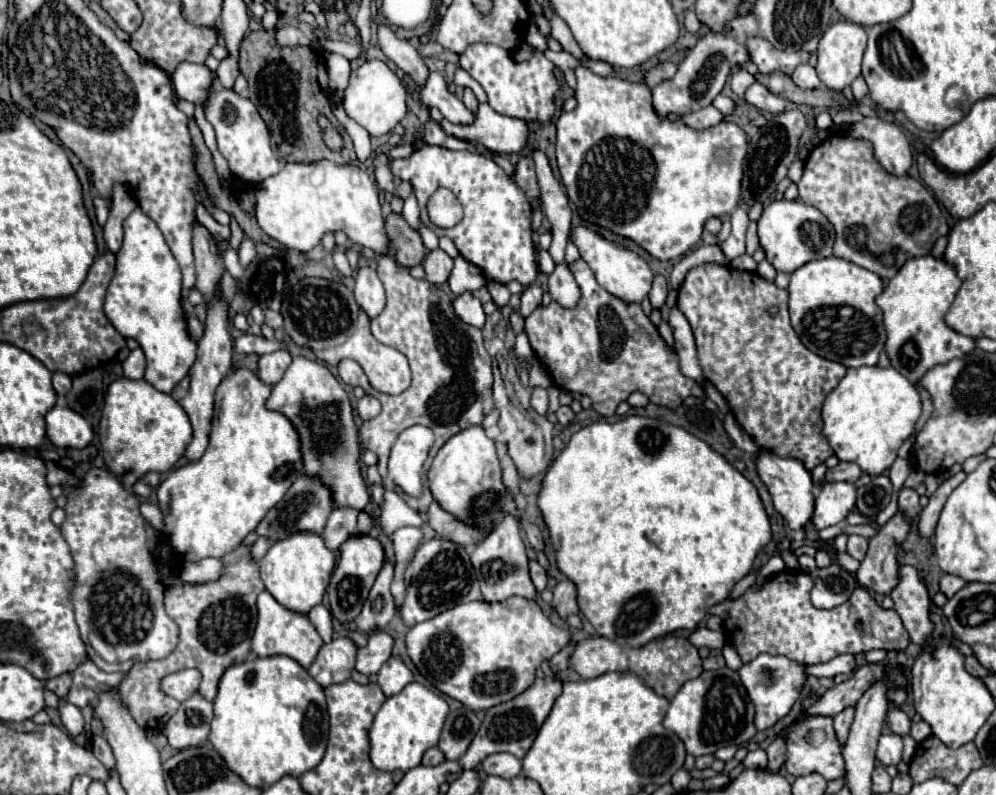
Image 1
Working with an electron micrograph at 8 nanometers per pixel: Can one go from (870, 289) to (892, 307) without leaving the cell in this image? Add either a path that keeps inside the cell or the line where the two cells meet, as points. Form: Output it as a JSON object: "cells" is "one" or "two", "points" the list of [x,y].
{"cells":"two","points":[[884,350],[886,332],[883,324],[883,311],[877,306],[875,300],[883,292],[885,282]]}

